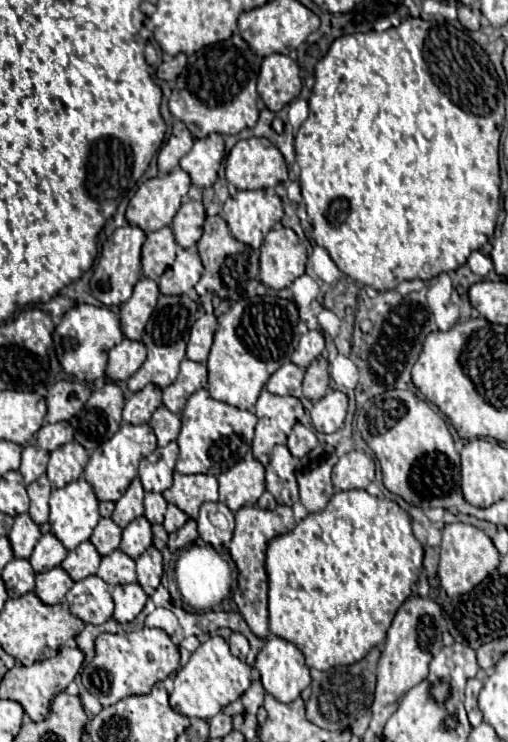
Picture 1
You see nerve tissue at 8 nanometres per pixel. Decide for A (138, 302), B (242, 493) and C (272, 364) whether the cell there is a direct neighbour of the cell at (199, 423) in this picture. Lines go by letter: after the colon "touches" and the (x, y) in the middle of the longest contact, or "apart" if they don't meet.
A: apart
B: touches (232, 466)
C: touches (227, 403)

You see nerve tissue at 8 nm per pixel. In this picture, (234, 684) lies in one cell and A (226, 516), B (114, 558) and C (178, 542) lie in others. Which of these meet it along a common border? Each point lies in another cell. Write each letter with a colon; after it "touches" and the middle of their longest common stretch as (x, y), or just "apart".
A: apart
B: apart
C: apart

